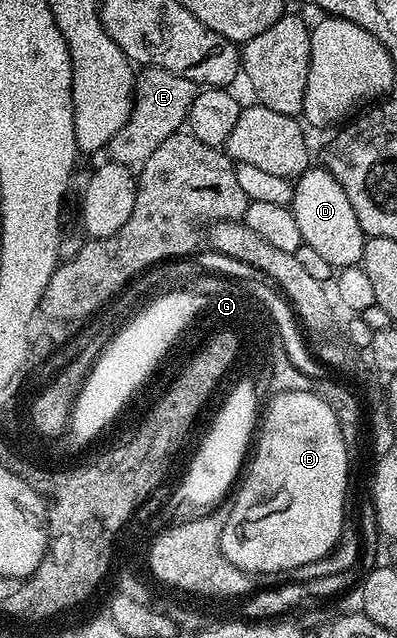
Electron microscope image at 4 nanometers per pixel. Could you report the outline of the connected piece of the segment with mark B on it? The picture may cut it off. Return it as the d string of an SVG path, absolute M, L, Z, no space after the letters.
M309 391L276 393L270 400L272 401L268 403L267 410L262 410L257 440L254 442L249 464L242 474L241 484L234 490L235 502L231 505L231 514L226 514L219 539L225 559L229 559L229 562L241 571L254 575L283 575L289 569L313 563L331 552L339 541L345 510L349 505L349 462L346 457L345 439L342 438L341 427L333 407Z

